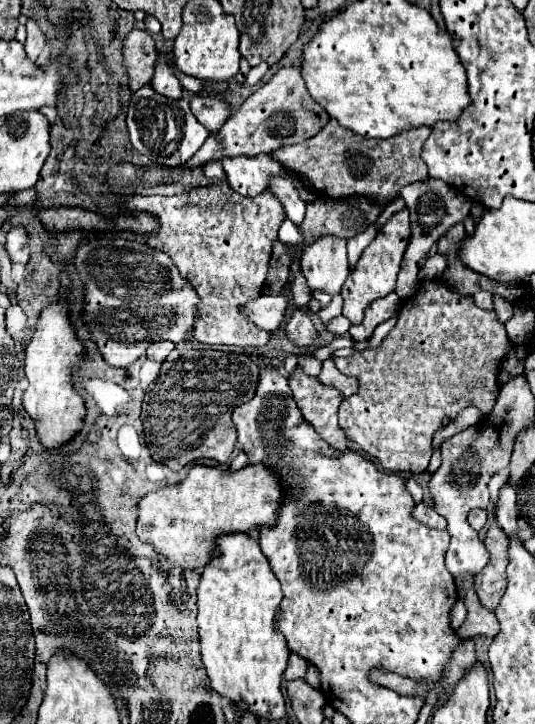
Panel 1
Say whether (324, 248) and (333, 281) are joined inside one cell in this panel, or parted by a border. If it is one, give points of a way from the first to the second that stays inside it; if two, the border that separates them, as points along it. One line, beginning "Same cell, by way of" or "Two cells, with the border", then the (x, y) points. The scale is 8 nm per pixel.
Same cell, by way of (325, 265)

